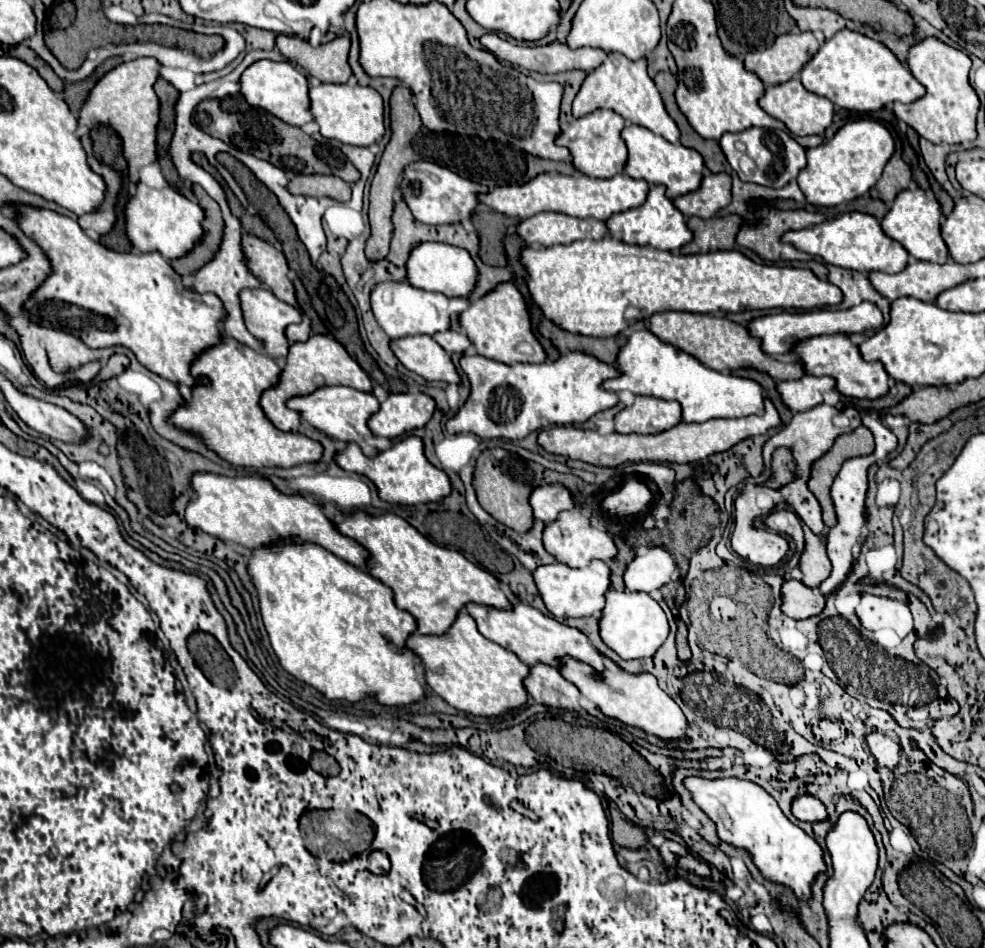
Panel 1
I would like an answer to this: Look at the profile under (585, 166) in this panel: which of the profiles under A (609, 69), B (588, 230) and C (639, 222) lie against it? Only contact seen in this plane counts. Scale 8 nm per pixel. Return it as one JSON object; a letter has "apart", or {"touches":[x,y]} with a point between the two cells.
{"A":{"touches":[603,108]},"B":"apart","C":"apart"}

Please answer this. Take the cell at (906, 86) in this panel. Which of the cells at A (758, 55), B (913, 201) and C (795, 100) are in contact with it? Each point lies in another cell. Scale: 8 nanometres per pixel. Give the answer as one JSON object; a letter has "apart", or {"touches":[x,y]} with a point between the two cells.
{"A":{"touches":[810,58]},"B":"apart","C":{"touches":[815,93]}}

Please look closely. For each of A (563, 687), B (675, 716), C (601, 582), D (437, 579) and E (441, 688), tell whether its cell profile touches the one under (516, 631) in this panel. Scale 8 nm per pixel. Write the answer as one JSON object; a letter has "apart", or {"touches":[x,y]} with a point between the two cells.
{"A":{"touches":[545,664]},"B":{"touches":[580,661]},"C":{"touches":[555,617]},"D":{"touches":[488,605]},"E":{"touches":[493,641]}}

